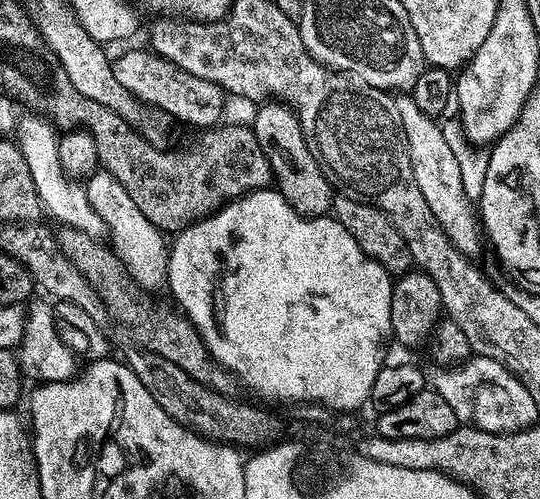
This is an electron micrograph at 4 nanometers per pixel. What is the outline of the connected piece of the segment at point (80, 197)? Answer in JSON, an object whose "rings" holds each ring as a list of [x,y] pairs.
{"rings":[[[34,113],[28,116],[28,119],[23,119],[19,123],[17,142],[25,157],[25,165],[29,165],[29,173],[33,173],[33,185],[37,185],[37,193],[46,214],[60,219],[60,224],[76,227],[79,231],[102,232],[103,222],[101,217],[97,217],[93,205],[89,205],[86,186],[66,175],[61,169],[59,135],[56,128],[48,120]]]}

